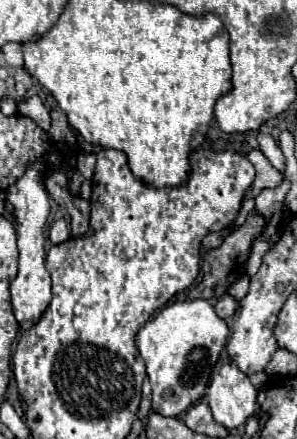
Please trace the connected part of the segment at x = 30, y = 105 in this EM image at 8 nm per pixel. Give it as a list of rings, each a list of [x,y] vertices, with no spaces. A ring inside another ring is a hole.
[[[37,95],[17,101],[17,109],[19,109],[21,115],[27,115],[27,117],[31,117],[33,121],[37,121],[37,125],[41,125],[41,129],[49,129],[49,125],[51,125],[49,111],[45,109],[43,101],[41,101]]]

